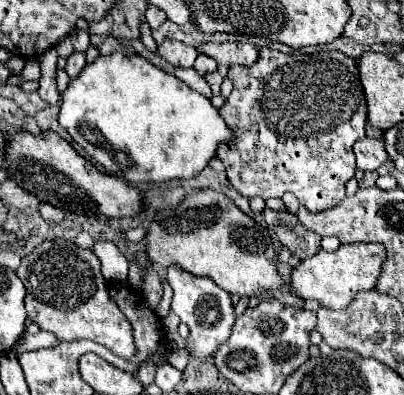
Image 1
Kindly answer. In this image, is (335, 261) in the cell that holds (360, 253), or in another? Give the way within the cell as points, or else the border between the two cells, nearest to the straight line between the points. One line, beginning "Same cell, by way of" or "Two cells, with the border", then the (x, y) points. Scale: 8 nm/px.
Same cell, by way of (353, 267)

